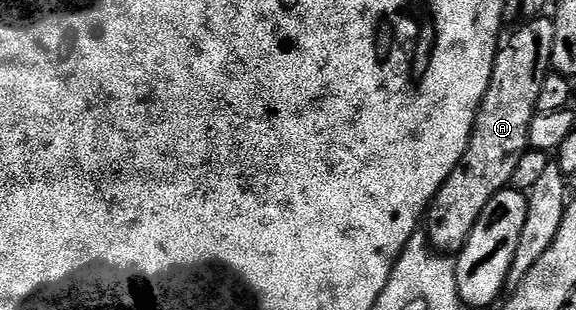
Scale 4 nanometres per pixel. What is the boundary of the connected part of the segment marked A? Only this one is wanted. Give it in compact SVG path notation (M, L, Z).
M531 18L523 23L508 40L506 37L502 41L499 51L495 53L493 74L489 78L485 98L475 113L469 146L465 146L461 162L457 162L453 174L445 178L441 190L437 190L427 207L427 240L440 254L457 254L467 245L473 226L477 226L477 218L481 218L481 210L489 206L489 198L510 185L517 162L521 162L524 152L528 151L527 131L537 114L542 82L551 68L555 21L551 18Z

